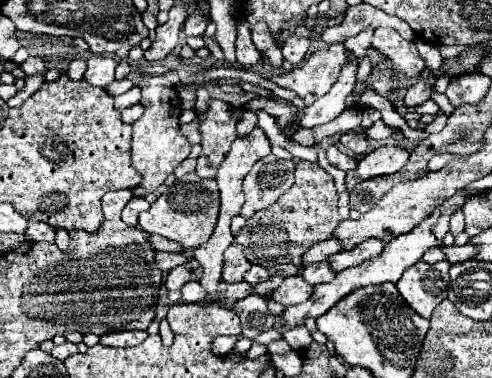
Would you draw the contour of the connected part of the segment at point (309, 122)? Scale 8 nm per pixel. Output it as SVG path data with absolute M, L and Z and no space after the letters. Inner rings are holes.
M354 52L346 54L346 66L340 72L338 82L330 88L330 92L326 96L322 96L320 100L316 100L312 106L304 108L304 118L300 122L300 126L306 128L314 128L320 124L326 124L334 118L338 118L344 108L346 108L346 96L352 94L354 86L356 86L356 70L358 70L358 58L354 56Z

